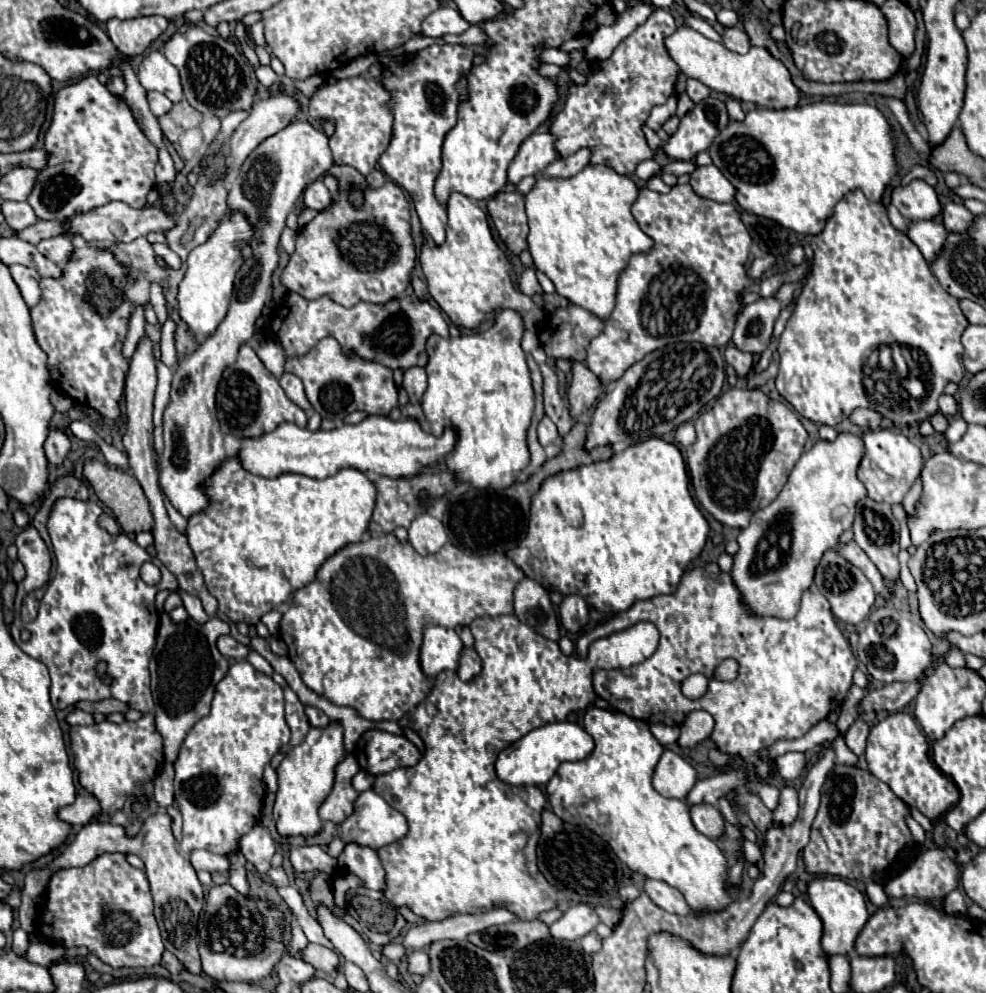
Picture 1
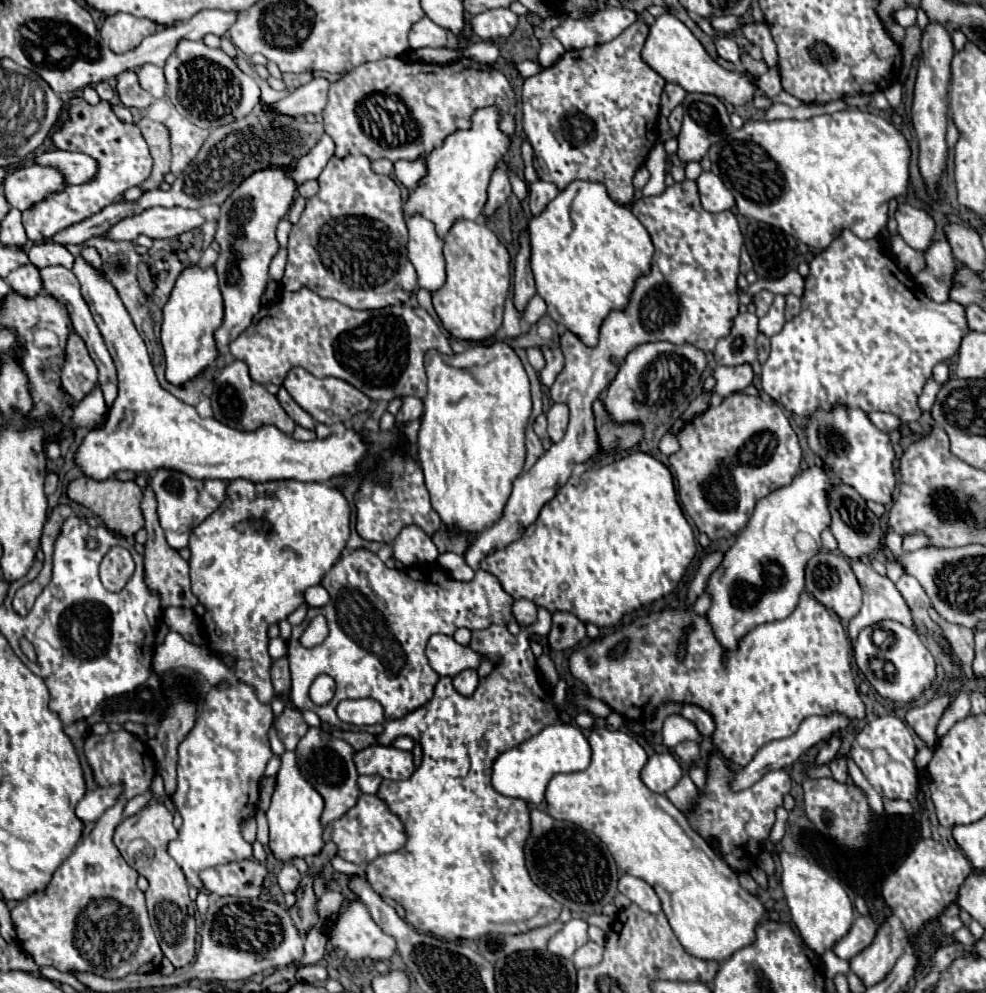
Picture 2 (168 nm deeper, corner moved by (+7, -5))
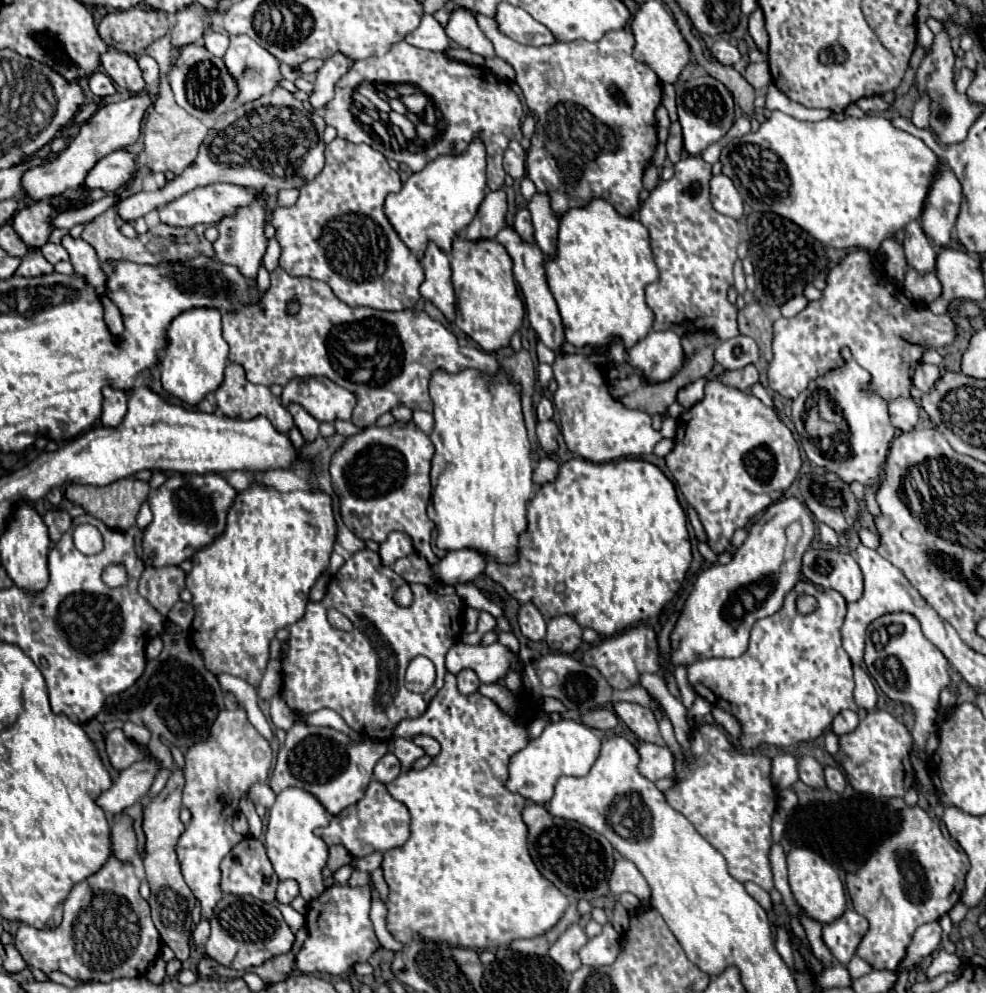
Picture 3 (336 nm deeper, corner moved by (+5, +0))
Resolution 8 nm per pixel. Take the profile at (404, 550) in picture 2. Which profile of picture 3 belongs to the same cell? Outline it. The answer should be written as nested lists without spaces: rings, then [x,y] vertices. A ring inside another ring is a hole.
[[[395,531],[387,537],[387,541],[381,543],[379,555],[381,555],[383,565],[393,565],[397,559],[411,555],[413,551],[415,551],[415,547],[411,545],[411,537],[407,537],[407,533]]]

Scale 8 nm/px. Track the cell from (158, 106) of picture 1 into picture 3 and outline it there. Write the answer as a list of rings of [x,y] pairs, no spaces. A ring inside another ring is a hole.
[[[111,49],[109,53],[101,55],[101,65],[107,71],[107,75],[115,81],[115,85],[119,89],[135,93],[135,95],[145,91],[147,85],[145,85],[145,81],[141,77],[141,69],[139,69],[135,57]]]

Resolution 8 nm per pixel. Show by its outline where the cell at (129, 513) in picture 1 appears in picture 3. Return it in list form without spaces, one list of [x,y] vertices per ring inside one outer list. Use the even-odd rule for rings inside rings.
[[[119,479],[111,485],[105,487],[93,487],[93,485],[67,485],[65,491],[67,499],[81,505],[89,515],[101,519],[107,527],[127,531],[129,527],[135,525],[135,517],[139,513],[139,507],[147,501],[149,497],[149,483],[139,481],[139,479]]]

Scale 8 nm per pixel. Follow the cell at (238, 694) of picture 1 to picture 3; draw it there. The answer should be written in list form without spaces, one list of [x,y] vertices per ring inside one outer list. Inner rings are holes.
[[[237,705],[235,711],[221,711],[211,725],[207,741],[191,745],[185,753],[183,807],[191,811],[191,821],[187,823],[175,849],[183,877],[193,895],[201,901],[201,915],[207,919],[211,917],[215,903],[221,899],[219,863],[239,841],[243,841],[243,835],[233,831],[239,801],[249,793],[251,785],[267,781],[271,761],[273,751],[249,723],[243,705]],[[225,809],[229,809],[227,817]]]

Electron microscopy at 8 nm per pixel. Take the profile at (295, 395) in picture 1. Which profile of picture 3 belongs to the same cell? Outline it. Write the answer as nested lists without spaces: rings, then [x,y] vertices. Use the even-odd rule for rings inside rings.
[[[289,403],[287,409],[289,409],[289,413],[293,415],[295,425],[297,425],[299,431],[303,433],[303,437],[305,437],[307,441],[313,441],[313,439],[319,435],[319,421],[317,421],[313,415],[309,415],[309,413],[307,413],[301,405],[297,405],[297,403]]]

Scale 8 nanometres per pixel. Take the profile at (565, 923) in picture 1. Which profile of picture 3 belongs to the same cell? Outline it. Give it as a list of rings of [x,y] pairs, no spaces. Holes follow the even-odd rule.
[[[575,923],[571,925],[571,929],[567,929],[549,949],[549,957],[559,963],[567,973],[573,973],[581,967],[581,961],[579,961],[579,949],[587,943],[587,935],[585,935],[585,929]]]

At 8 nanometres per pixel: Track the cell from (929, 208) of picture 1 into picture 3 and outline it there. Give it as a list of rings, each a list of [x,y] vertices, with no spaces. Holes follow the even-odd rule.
[[[915,219],[905,227],[905,239],[903,239],[903,247],[905,247],[905,257],[907,263],[911,267],[915,267],[917,271],[925,273],[925,271],[935,271],[935,249],[929,241],[929,237],[923,233],[921,223]]]

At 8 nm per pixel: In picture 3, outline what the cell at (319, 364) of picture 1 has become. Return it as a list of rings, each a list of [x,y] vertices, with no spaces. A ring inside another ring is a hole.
[[[309,377],[295,379],[283,387],[281,403],[289,405],[291,401],[299,403],[309,411],[317,421],[337,421],[351,419],[351,413],[357,405],[357,399],[351,391],[335,385],[327,377]]]

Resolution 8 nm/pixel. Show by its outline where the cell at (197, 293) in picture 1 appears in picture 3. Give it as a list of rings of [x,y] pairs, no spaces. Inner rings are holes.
[[[195,307],[179,313],[167,327],[167,347],[161,359],[161,383],[163,389],[189,405],[197,405],[209,391],[215,391],[223,381],[223,369],[227,365],[227,341],[221,335],[221,313],[211,307]]]

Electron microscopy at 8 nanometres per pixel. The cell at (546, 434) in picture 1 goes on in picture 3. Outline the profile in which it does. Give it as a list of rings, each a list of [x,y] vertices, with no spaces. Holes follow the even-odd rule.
[[[543,397],[543,399],[537,403],[537,421],[547,421],[547,419],[553,417],[553,413],[555,413],[553,403],[551,403],[547,397]]]

